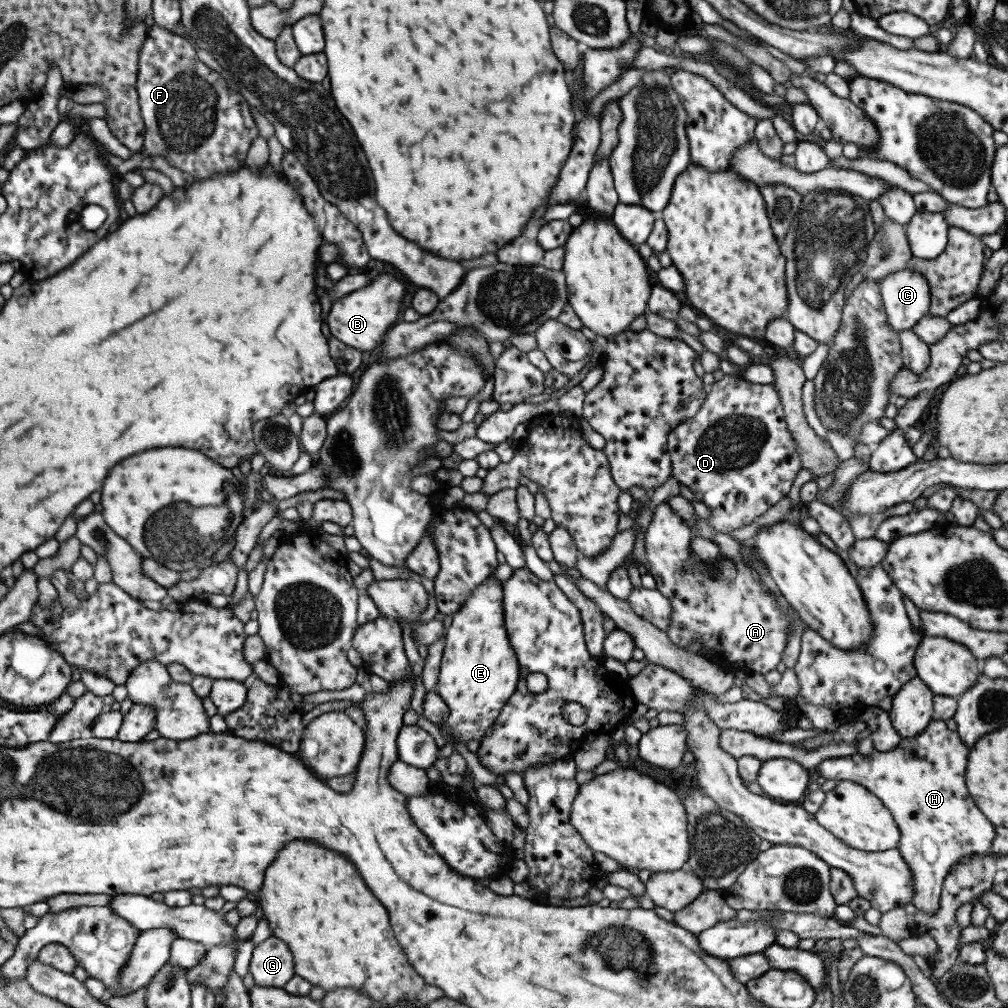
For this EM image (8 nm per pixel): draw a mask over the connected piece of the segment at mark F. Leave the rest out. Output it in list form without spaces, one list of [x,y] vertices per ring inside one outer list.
[[[156,23],[146,29],[146,38],[139,50],[137,93],[141,117],[145,124],[144,150],[152,156],[162,156],[172,166],[194,178],[210,178],[220,172],[232,172],[245,165],[252,141],[259,135],[250,113],[249,102],[230,89],[220,73],[200,61],[188,39],[171,33]]]

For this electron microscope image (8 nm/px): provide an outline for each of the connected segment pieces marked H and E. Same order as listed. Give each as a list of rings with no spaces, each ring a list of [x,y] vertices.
[[[931,719],[922,735],[902,739],[896,748],[890,751],[876,751],[868,756],[860,753],[844,758],[830,758],[822,761],[815,771],[824,778],[836,781],[850,780],[861,784],[873,792],[892,813],[892,818],[900,830],[901,838],[897,849],[906,861],[913,876],[915,895],[913,904],[917,910],[926,914],[935,914],[939,909],[939,900],[944,879],[950,870],[964,858],[988,853],[996,837],[995,826],[977,807],[965,783],[969,750],[964,746],[956,731],[950,731],[946,722]]]
[[[490,575],[453,614],[445,634],[437,682],[438,695],[450,708],[448,720],[441,724],[446,731],[441,734],[447,742],[466,743],[484,737],[516,692],[520,665],[505,627],[502,595],[503,583]]]

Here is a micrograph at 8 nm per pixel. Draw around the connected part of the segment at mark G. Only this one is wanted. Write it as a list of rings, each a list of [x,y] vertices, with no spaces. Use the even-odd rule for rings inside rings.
[[[272,935],[254,947],[249,971],[256,985],[283,988],[295,975],[293,954],[286,942]]]

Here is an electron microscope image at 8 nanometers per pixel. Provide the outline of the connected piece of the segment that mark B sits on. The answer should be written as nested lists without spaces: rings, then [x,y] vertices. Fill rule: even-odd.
[[[385,272],[370,280],[364,288],[336,300],[328,314],[327,323],[330,326],[331,336],[336,336],[336,339],[343,344],[362,353],[373,351],[378,345],[383,344],[390,326],[400,318],[400,313],[409,305],[406,285],[408,285],[406,281],[392,276],[390,272]]]

